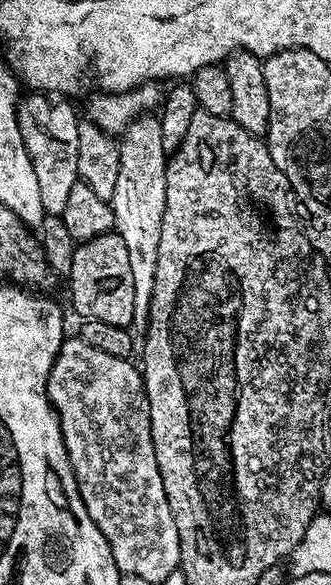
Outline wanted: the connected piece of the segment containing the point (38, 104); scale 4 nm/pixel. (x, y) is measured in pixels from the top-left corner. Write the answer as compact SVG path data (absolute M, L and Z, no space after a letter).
M33 93L29 96L29 101L22 100L18 104L19 131L38 180L39 199L43 201L45 212L60 215L67 207L71 188L79 183L79 116L65 103L52 105L46 94Z

